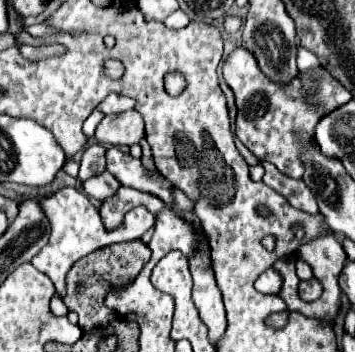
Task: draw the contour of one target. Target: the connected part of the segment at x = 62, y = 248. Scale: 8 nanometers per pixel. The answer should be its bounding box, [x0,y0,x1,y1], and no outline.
[31,188,155,296]

